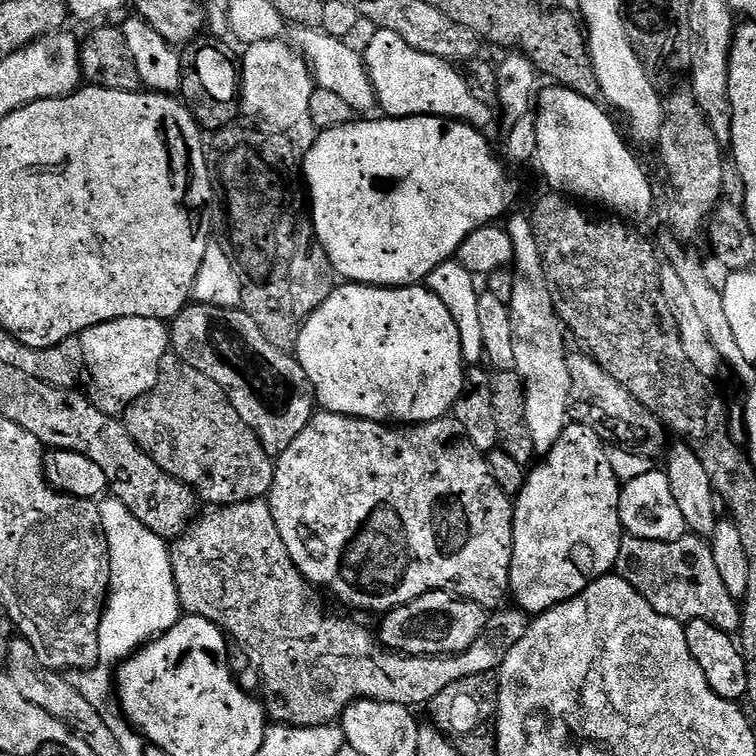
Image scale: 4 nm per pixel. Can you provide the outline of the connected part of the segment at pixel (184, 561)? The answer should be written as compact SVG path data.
M267 499L247 500L241 504L226 504L204 511L201 511L193 519L192 523L185 528L184 532L176 537L175 540L171 541L170 544L172 573L174 574L174 582L178 590L180 607L189 616L201 616L210 621L211 624L218 625L225 637L235 647L237 644L244 651L244 656L248 659L249 666L254 671L260 672L260 680L264 683L262 703L267 719L277 724L293 724L296 728L313 728L314 726L322 726L323 724L336 724L343 717L345 710L355 700L390 702L391 704L401 704L404 708L411 708L413 710L419 709L419 704L424 704L424 706L431 705L432 700L438 698L438 694L442 694L442 690L446 690L446 686L451 686L454 682L462 682L462 678L470 678L474 674L495 673L502 666L502 662L506 662L506 654L510 654L510 650L514 646L518 646L518 642L522 642L522 638L528 629L530 623L529 613L521 612L515 606L504 606L489 615L486 626L478 638L478 642L474 642L474 646L470 646L470 650L459 652L453 656L402 656L398 652L390 652L380 643L379 639L373 633L371 636L362 625L355 624L354 621L347 620L344 616L335 616L334 613L327 612L320 605L319 598L312 593L315 592L313 585L309 584L303 574L296 569L294 562L290 558L290 554L286 550L286 542L282 542L282 534L278 534L278 526L274 522L272 507L268 505Z

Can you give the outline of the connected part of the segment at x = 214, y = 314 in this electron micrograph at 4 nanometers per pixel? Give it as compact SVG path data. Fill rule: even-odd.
M189 302L170 322L170 348L182 362L194 366L194 370L202 370L206 378L211 378L224 388L226 398L230 398L234 410L238 410L242 422L254 430L269 456L279 456L286 446L290 446L290 442L294 442L294 438L298 438L298 434L302 434L302 430L306 430L314 414L312 385L308 383L295 355L273 346L266 334L258 330L250 314L240 308L219 308L213 304Z

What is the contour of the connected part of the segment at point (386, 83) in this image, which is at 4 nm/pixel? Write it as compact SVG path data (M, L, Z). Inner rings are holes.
M373 31L368 49L363 49L364 65L376 91L379 111L387 117L445 116L448 120L463 120L466 124L484 126L488 120L489 105L478 102L466 86L463 75L447 60L434 58L406 46L393 32Z

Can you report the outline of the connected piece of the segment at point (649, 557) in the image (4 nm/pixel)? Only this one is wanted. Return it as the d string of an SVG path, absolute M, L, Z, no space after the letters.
M691 534L677 540L643 540L625 535L620 541L615 571L666 618L681 622L705 620L729 634L740 627L741 605L726 590L707 539Z

